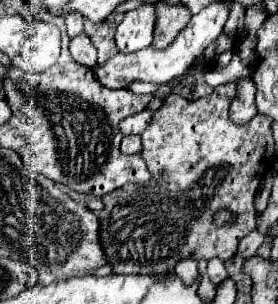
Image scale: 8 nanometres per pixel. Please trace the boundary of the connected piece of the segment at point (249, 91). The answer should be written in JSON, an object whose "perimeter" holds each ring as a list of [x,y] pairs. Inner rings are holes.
{"perimeter":[[[241,79],[237,81],[237,99],[231,103],[231,121],[235,125],[245,125],[257,115],[255,107],[255,85],[251,79]]]}

